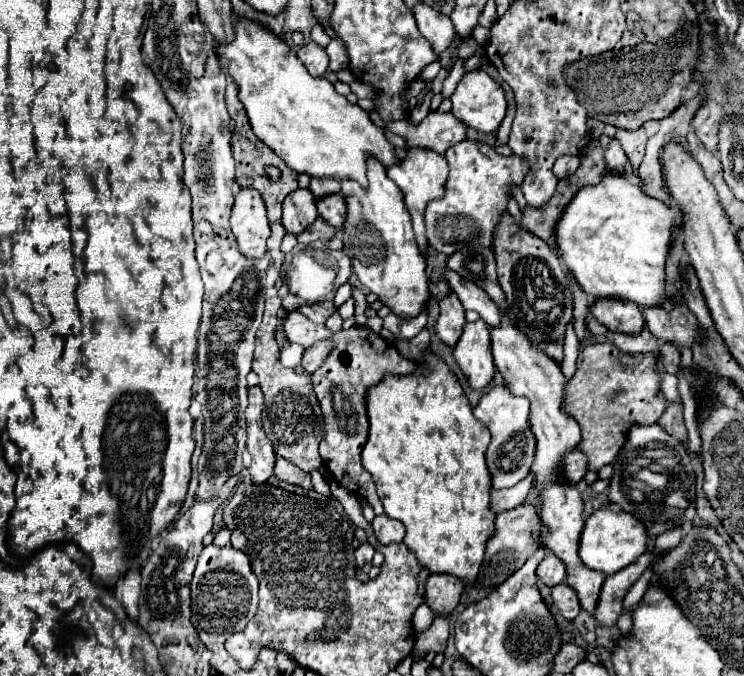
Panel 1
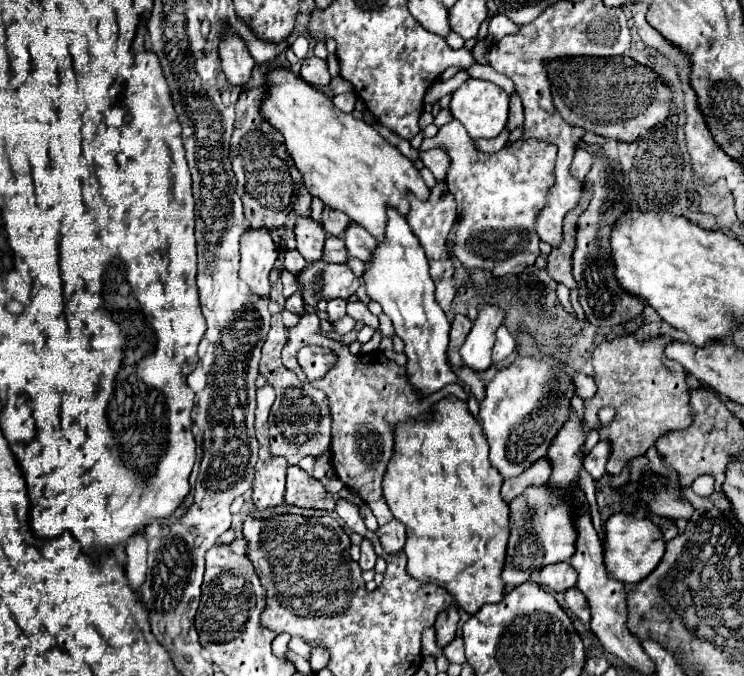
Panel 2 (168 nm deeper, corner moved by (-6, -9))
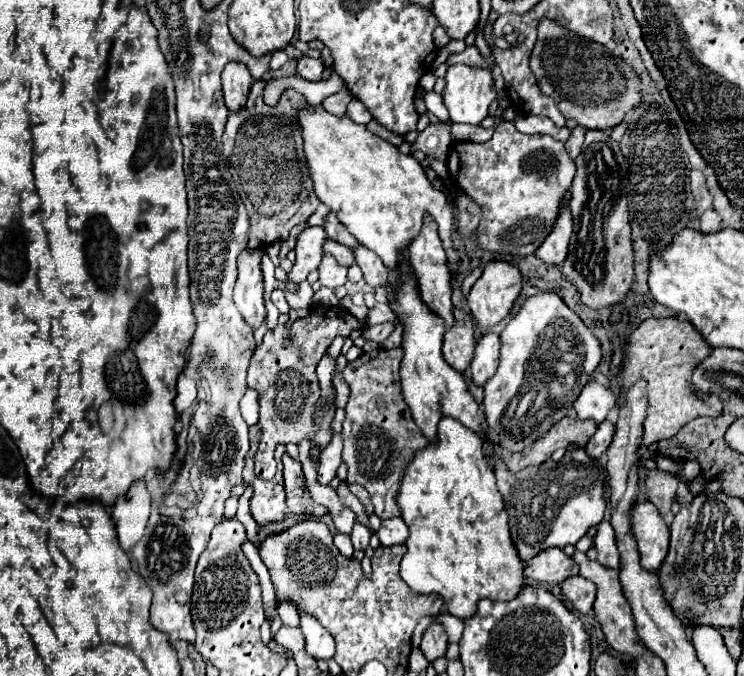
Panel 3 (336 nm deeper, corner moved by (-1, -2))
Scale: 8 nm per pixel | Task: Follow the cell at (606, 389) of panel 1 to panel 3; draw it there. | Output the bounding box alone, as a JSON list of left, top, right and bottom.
[612,317,722,445]

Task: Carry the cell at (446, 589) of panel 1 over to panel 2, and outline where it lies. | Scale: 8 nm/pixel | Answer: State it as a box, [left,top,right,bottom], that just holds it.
[435,604,459,648]

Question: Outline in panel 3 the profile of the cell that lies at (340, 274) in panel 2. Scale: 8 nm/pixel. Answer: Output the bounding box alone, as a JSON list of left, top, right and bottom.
[318,253,348,289]

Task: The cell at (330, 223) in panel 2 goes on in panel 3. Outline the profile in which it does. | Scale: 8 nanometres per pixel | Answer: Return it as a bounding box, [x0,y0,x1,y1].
[324,213,358,251]

